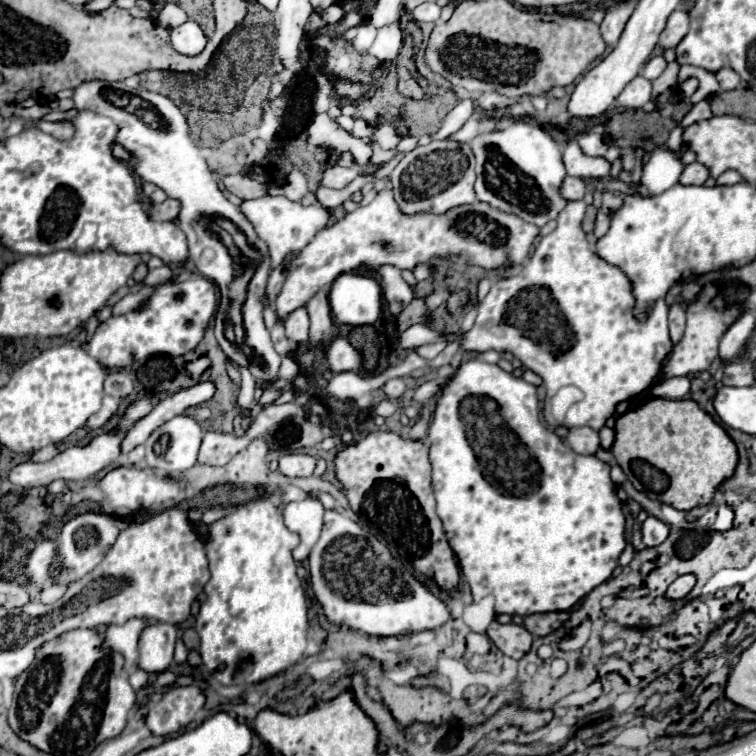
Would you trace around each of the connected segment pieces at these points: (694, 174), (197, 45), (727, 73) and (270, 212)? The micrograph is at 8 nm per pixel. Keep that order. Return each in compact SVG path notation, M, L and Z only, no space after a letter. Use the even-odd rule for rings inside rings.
M692 162L684 168L680 176L680 184L706 184L708 178L710 178L710 170L700 162Z
M188 20L188 22L184 22L184 24L170 30L170 44L180 54L196 56L204 50L206 36L204 36L202 28L196 22Z
M722 68L716 72L716 80L720 82L720 92L724 90L734 90L734 88L740 88L744 82L742 78L732 70L732 68Z
M268 194L256 200L242 202L240 210L252 222L256 234L268 244L272 266L278 266L286 254L300 252L316 236L316 232L322 230L330 220L328 210L322 206L314 206L314 204L302 206L300 202L292 202L284 196L268 196Z

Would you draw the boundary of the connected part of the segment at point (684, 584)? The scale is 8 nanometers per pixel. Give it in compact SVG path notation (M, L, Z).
M692 574L680 576L678 580L674 580L674 582L670 584L670 588L668 588L666 596L668 596L668 598L672 598L672 600L680 600L680 598L684 598L684 596L692 590L692 586L694 586L694 584L696 584L696 578L694 578Z

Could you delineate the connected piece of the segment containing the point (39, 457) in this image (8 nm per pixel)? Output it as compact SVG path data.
M46 446L46 448L38 450L38 452L34 452L34 454L32 454L32 460L34 460L34 462L48 462L48 460L52 460L56 454L58 454L58 448L56 448L56 446Z

